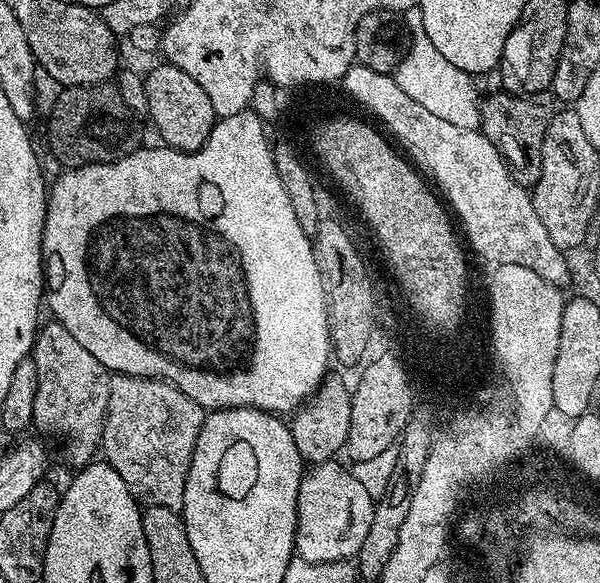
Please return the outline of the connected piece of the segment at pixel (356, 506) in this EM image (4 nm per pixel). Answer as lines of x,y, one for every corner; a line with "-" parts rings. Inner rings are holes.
333,458
315,463
300,482
294,551
301,559
313,564
331,564
357,557
372,523
375,497
360,482
356,482
349,467
341,468
337,462

